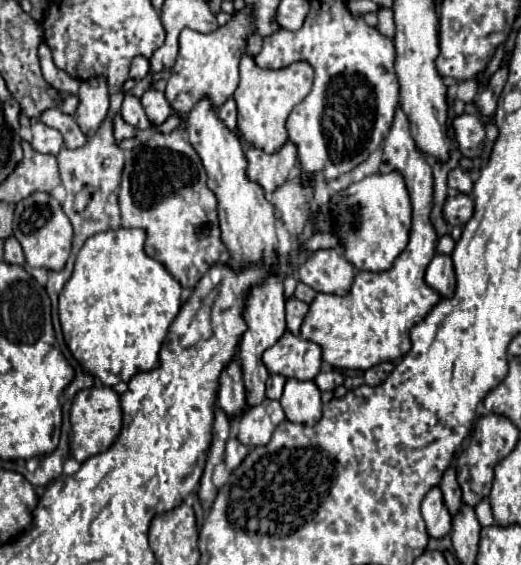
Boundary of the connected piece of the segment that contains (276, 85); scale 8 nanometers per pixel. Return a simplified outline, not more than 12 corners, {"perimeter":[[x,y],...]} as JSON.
{"perimeter":[[243,55],[237,129],[275,153],[287,115],[311,91],[297,61],[271,71]]}

